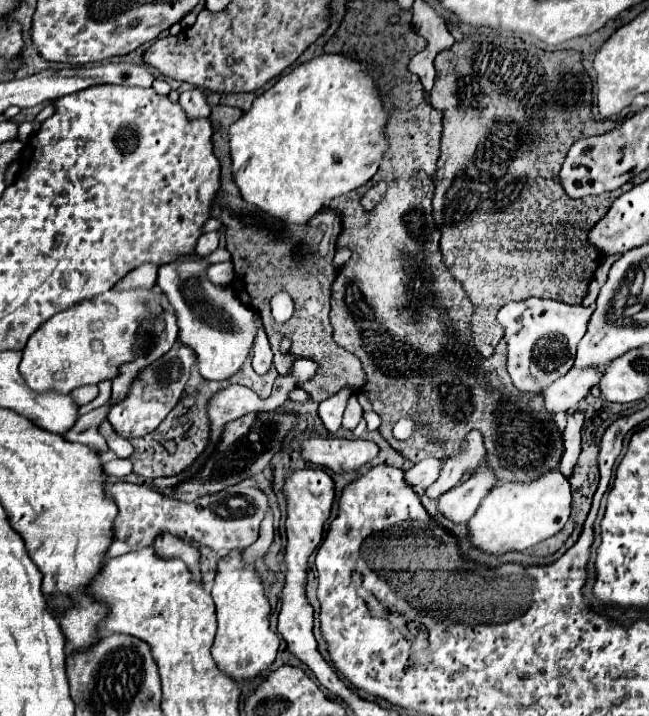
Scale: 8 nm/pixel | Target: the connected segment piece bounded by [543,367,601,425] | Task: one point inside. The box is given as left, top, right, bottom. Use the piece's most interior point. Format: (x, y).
(563, 396)

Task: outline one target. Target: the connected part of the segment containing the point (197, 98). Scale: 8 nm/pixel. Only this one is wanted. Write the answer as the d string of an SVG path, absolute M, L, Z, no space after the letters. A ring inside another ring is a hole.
M189 89L183 91L179 97L179 105L187 113L187 119L197 119L197 117L209 117L211 107L205 101L205 95L201 89Z

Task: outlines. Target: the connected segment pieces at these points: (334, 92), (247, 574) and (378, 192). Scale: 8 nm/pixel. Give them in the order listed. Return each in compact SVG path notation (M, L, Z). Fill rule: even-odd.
M319 55L285 73L229 129L231 173L241 197L291 225L307 223L331 199L367 183L387 151L387 113L367 65L343 55Z
M231 551L217 565L213 601L217 607L217 635L213 641L213 659L223 673L235 683L247 683L267 671L275 663L279 649L279 637L269 627L269 601L263 591L263 583L253 567L243 565L237 551Z
M377 183L375 187L371 187L371 189L365 193L365 197L361 199L361 205L363 205L365 209L373 209L373 207L381 201L383 193L385 193L385 183Z

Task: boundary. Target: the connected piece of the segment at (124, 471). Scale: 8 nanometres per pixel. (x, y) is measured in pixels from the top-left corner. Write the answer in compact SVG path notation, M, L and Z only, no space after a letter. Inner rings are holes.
M113 459L113 461L103 463L103 473L109 477L125 477L131 471L133 471L133 467L131 467L129 459Z

